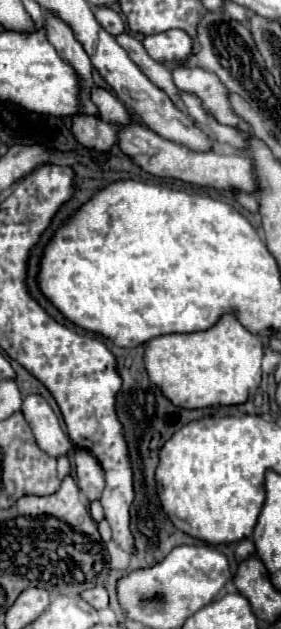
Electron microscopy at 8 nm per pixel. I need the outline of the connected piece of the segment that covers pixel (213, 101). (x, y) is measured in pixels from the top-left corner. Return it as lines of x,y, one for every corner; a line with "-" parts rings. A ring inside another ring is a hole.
177,68
173,72
173,82
183,92
195,92
197,96
203,96
203,104
223,120
223,124
231,124
235,120
235,112
231,110
231,104
227,100
229,90
219,84
219,78
211,72
203,72
201,68

